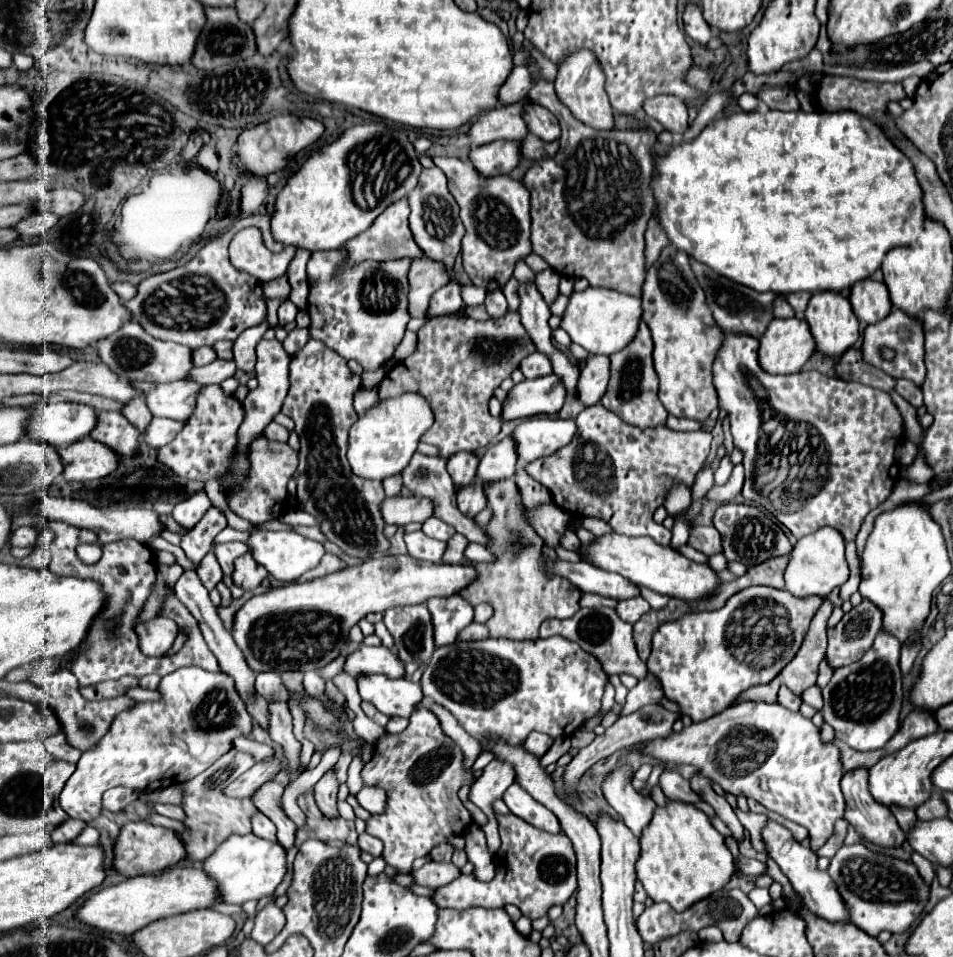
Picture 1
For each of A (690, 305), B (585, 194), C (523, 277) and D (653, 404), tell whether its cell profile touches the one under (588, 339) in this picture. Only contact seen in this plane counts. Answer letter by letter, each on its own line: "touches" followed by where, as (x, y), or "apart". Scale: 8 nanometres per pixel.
A: touches (642, 308)
B: touches (615, 291)
C: apart
D: touches (631, 342)

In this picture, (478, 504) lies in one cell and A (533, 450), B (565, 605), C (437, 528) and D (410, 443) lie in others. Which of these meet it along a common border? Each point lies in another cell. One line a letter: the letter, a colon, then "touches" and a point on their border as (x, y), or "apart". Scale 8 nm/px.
A: apart
B: touches (484, 494)
C: apart
D: apart

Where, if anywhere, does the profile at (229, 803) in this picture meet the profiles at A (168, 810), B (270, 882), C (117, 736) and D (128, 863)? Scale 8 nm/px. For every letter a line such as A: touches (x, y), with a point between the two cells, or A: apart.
A: touches (183, 811)
B: touches (223, 841)
C: touches (207, 768)
D: touches (183, 846)

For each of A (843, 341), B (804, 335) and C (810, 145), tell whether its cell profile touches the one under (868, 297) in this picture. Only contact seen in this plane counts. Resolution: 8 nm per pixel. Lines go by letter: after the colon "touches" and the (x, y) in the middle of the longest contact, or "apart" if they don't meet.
A: touches (851, 308)
B: apart
C: touches (858, 281)

